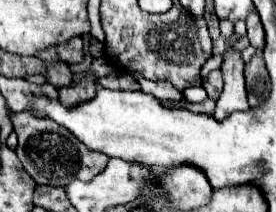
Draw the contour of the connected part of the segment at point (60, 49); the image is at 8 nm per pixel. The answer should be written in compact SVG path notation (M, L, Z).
M72 37L70 41L66 41L64 45L58 45L56 47L56 53L58 57L72 65L72 63L80 63L82 61L82 37Z

